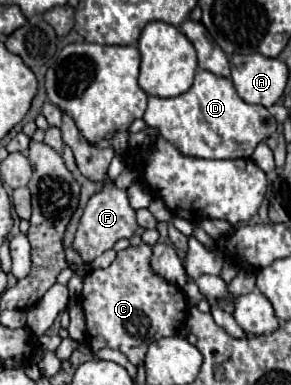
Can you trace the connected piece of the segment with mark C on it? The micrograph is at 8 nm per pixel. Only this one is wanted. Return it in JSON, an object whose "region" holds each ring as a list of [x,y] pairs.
{"region":[[[127,247],[101,271],[89,271],[83,279],[81,305],[87,321],[87,343],[93,351],[111,347],[121,351],[133,365],[141,365],[147,347],[169,335],[177,335],[187,319],[187,301],[179,287],[155,275],[149,265],[151,247]]]}

